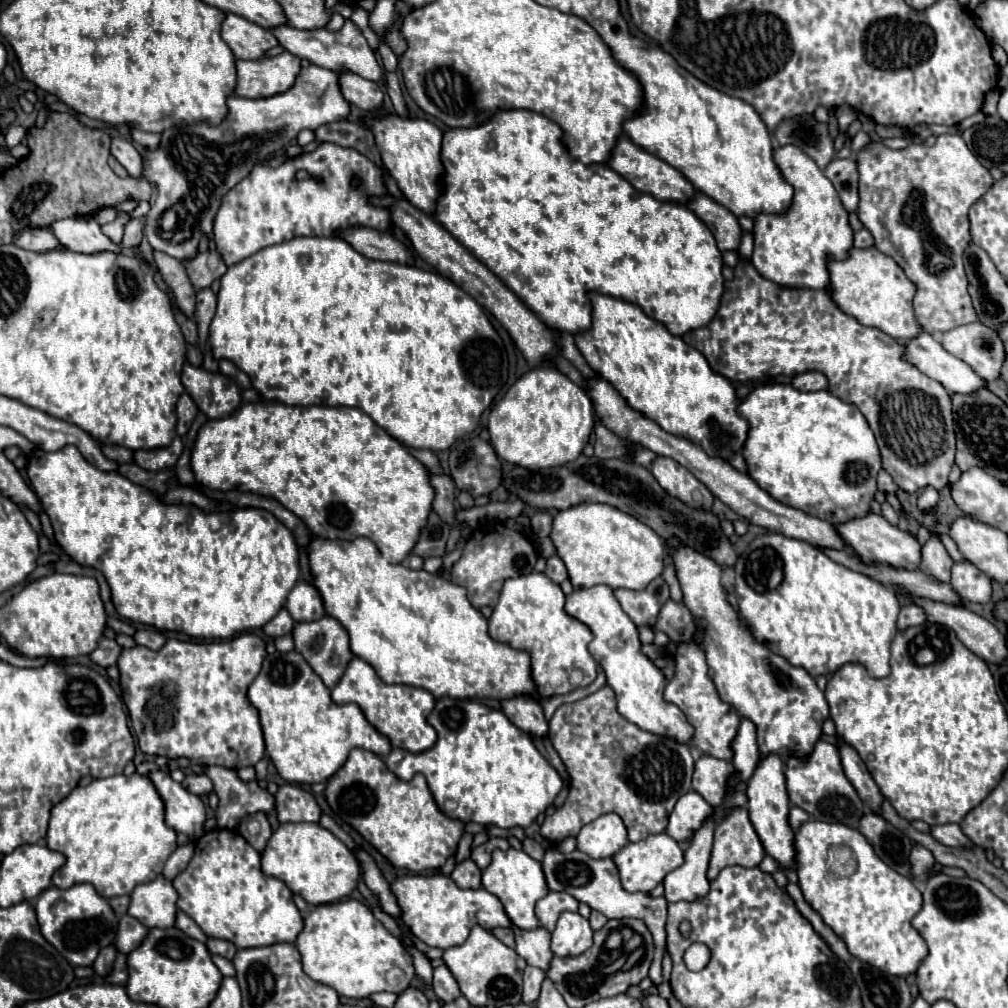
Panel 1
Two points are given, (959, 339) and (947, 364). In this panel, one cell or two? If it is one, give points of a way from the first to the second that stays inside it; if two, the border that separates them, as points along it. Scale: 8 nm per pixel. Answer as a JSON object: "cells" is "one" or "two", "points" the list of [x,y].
{"cells":"two","points":[[940,339],[942,347],[948,353],[964,361],[966,365],[969,365],[974,370],[974,373],[978,374],[978,377],[987,382]]}

